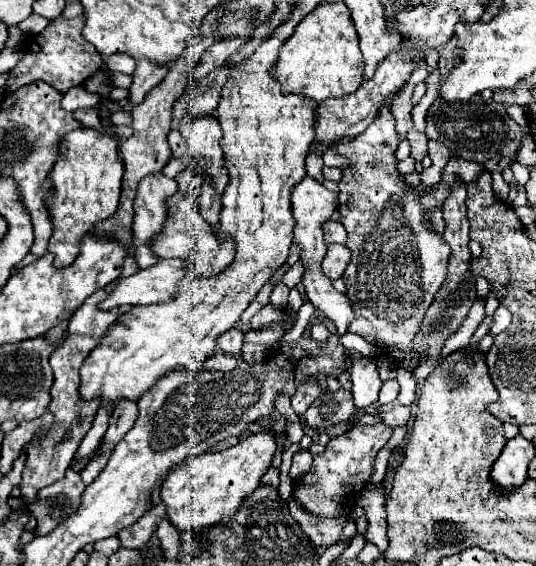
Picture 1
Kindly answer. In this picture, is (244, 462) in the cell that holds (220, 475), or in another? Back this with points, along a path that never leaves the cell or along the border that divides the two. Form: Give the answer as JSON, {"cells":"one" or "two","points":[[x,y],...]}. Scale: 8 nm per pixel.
{"cells":"one","points":[[232,466]]}

